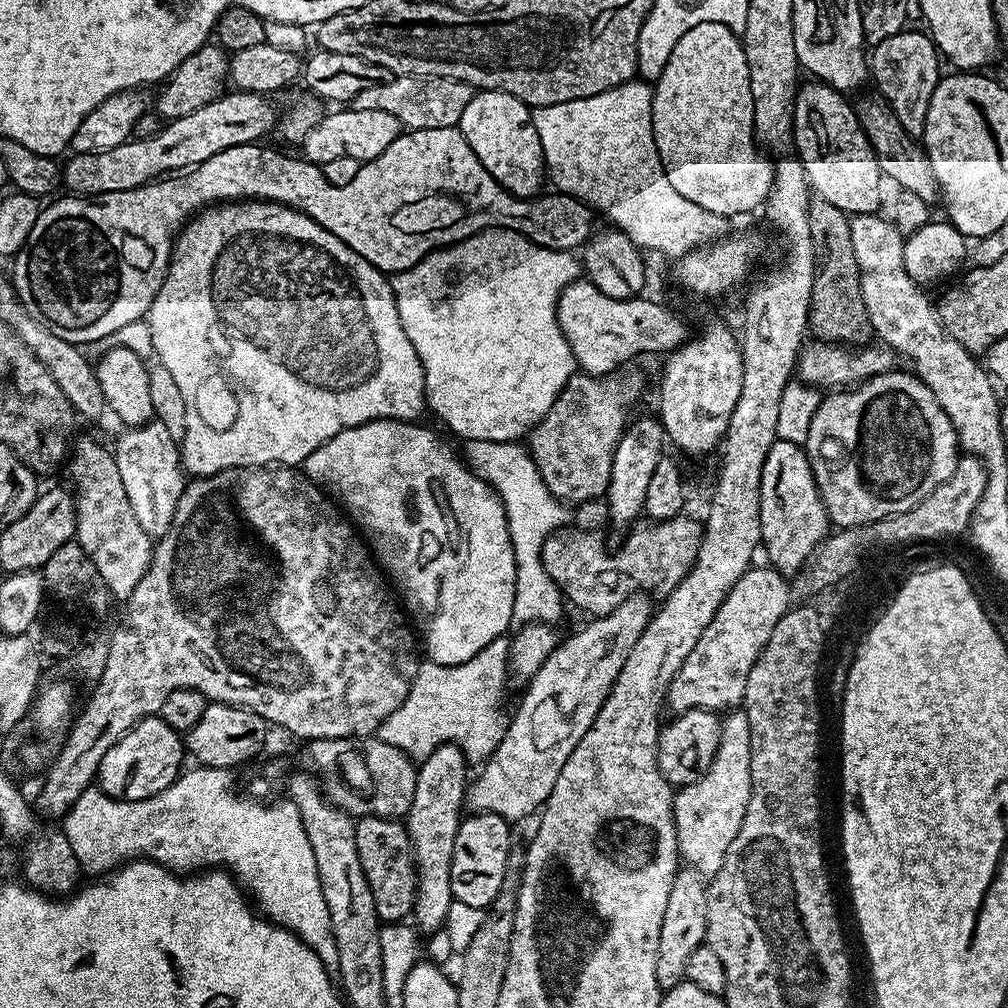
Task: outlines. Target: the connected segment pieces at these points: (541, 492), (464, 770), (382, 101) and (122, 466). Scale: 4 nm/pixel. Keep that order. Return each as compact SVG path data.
M481 440L463 441L462 459L468 469L480 480L486 481L496 491L497 498L502 502L504 514L508 519L510 538L516 555L516 593L514 594L514 610L512 619L517 625L526 624L550 624L555 625L556 619L566 609L566 601L560 587L550 578L546 572L546 566L542 566L542 546L546 538L552 533L560 531L569 523L565 501L556 499L554 494L542 480L542 474L536 463L532 461L531 451L523 443L507 440L506 442L482 442Z
M443 744L419 761L416 770L414 802L410 802L406 827L412 843L412 861L416 863L416 901L412 916L421 933L439 933L452 905L450 862L454 858L454 838L458 838L458 826L466 804L470 783L468 768L469 761L464 759L464 751L457 744Z
M398 76L386 86L370 86L370 90L362 90L350 102L354 110L370 110L381 106L394 106L396 116L405 129L413 128L454 128L459 125L462 110L470 106L470 98L474 94L472 85L461 80L451 80L441 76Z
M155 418L121 433L114 455L118 462L118 474L126 485L126 498L130 498L130 506L142 530L146 530L150 537L159 538L170 530L176 507L184 493L186 473L182 467L181 445L172 437L170 430L166 430L166 426Z

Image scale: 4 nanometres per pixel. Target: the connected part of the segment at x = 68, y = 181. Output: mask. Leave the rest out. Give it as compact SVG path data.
M239 90L225 91L214 102L194 110L194 114L183 116L177 120L169 120L161 132L145 140L130 139L122 146L114 146L114 150L102 150L94 154L77 152L69 155L68 161L62 164L62 184L69 193L91 198L114 194L118 190L134 190L165 174L176 174L181 170L196 167L197 164L206 162L206 158L214 158L214 154L222 154L222 150L230 150L230 146L242 146L263 141L268 131L273 131L278 120L277 109L272 109L272 104L267 95L258 92L242 92Z

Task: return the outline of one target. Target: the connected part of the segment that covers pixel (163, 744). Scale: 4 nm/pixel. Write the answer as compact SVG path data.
M159 714L148 716L106 750L106 758L100 763L98 787L116 800L141 800L169 788L185 767L184 760L186 744L181 733L172 729Z

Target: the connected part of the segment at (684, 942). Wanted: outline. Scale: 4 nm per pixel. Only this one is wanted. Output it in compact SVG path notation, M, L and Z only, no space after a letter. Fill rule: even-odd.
M681 867L670 886L670 898L666 901L666 914L662 914L662 930L658 934L658 954L654 958L654 974L661 990L685 983L686 962L690 954L705 943L707 897L708 884L704 875L695 868Z

